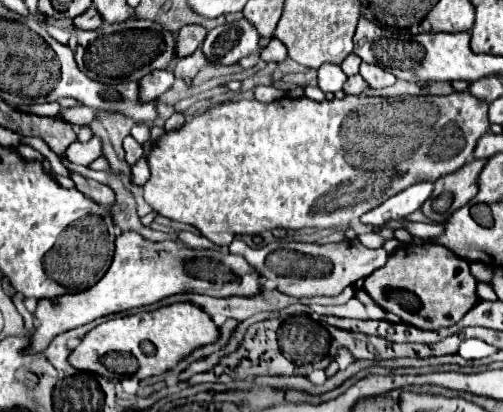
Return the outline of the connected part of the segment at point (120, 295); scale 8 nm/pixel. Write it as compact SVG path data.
M124 232L116 238L116 254L112 266L98 284L72 296L60 296L58 300L38 302L38 310L34 312L34 316L40 326L32 334L28 352L40 352L40 348L46 348L48 340L52 340L56 334L62 334L96 318L126 312L140 306L150 306L160 302L162 298L182 292L206 294L214 298L254 298L262 292L262 282L260 272L250 266L244 256L230 252L222 254L220 250L178 250L176 242L148 242L136 232Z

